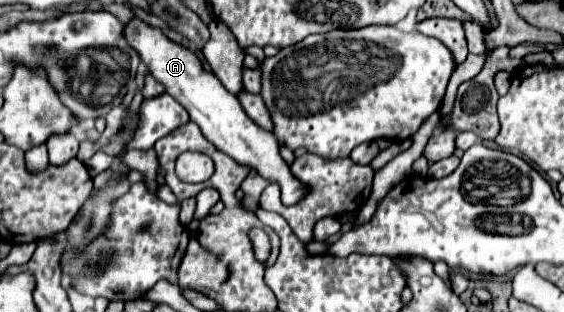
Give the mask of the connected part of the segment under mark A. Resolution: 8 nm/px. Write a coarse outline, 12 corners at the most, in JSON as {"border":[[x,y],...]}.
{"border":[[139,17],[125,41],[219,151],[281,187],[309,187],[275,135],[191,49]]}

